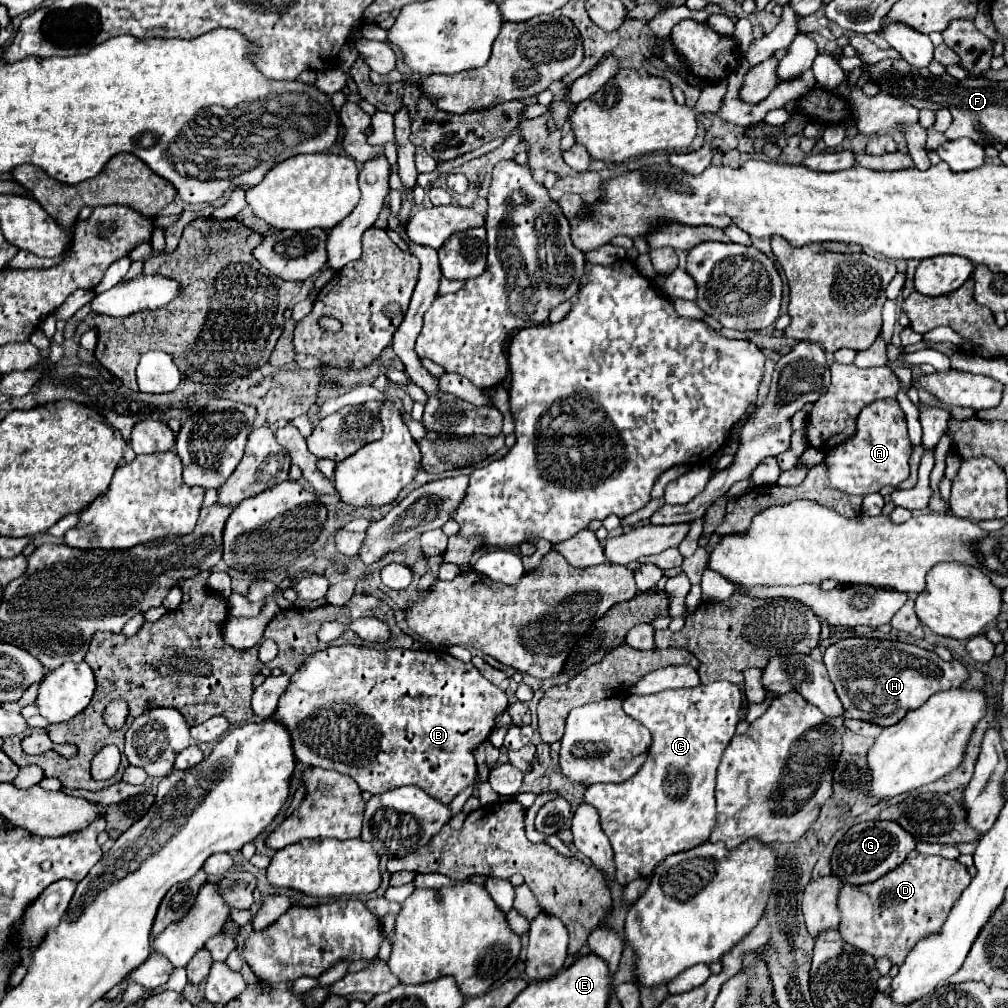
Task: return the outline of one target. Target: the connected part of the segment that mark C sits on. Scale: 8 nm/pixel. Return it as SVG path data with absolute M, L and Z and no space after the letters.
M712 682L700 684L696 688L664 690L652 696L624 698L624 712L634 716L652 732L652 746L648 748L646 762L642 764L640 772L632 776L632 780L626 780L624 784L592 784L584 794L584 800L600 812L602 830L614 850L618 884L628 884L636 878L648 878L658 862L666 856L696 848L708 840L712 828L716 826L716 770L726 746L734 736L740 704L740 688L732 682Z

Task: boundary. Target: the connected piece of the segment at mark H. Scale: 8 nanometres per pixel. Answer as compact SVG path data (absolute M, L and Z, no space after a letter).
M842 638L826 648L822 660L846 714L880 726L892 726L900 722L908 710L920 708L932 694L960 688L968 678L962 662L944 662L940 656L936 656L936 652L892 638Z

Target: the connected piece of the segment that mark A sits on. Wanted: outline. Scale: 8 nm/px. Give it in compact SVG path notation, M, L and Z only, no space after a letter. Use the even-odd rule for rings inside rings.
M894 398L876 400L864 406L858 414L856 434L826 454L828 478L832 488L836 490L866 496L872 492L880 492L884 486L898 486L900 482L904 482L908 478L908 458L910 442L902 408ZM870 424L874 424L874 428L870 428Z

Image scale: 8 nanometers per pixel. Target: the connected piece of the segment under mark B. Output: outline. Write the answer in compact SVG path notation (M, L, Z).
M328 646L292 674L284 698L272 720L284 724L292 736L296 760L306 766L336 770L352 776L362 790L384 794L398 786L416 784L432 798L450 804L452 798L468 786L474 786L482 804L498 802L488 782L482 782L472 750L484 742L492 728L494 716L508 706L504 690L488 682L472 662L462 662L448 652L438 650L374 650L360 646Z

